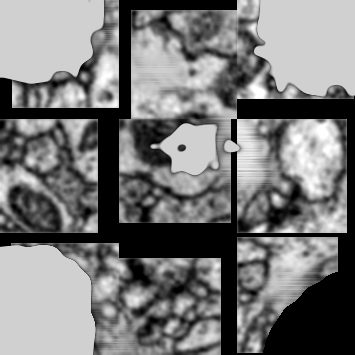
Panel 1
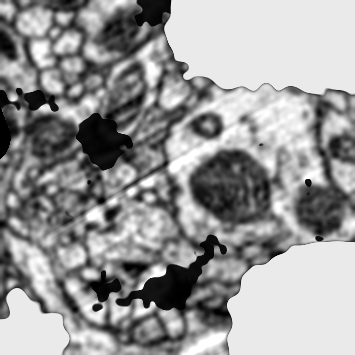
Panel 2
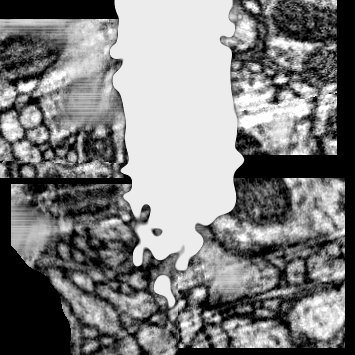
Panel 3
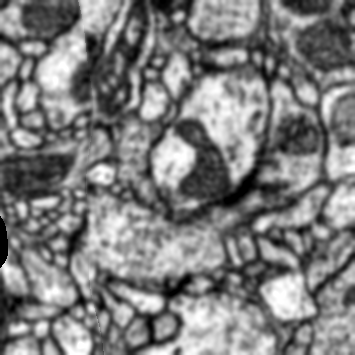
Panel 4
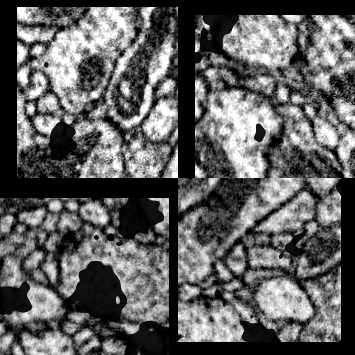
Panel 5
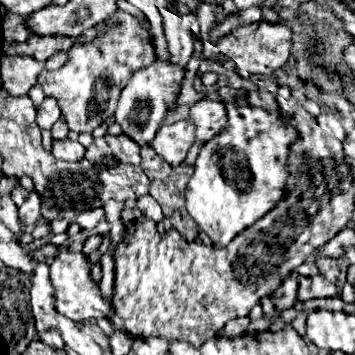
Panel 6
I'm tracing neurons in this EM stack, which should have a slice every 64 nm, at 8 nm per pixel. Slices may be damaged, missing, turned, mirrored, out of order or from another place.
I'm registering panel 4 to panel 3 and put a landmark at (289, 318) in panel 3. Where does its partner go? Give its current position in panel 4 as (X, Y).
(247, 297)

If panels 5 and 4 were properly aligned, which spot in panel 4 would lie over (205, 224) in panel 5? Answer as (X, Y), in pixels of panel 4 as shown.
(219, 212)

